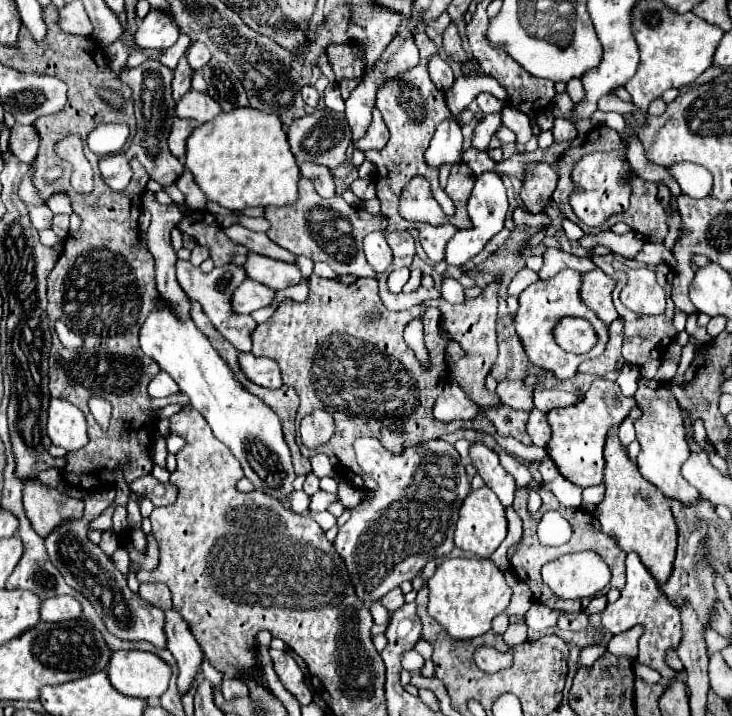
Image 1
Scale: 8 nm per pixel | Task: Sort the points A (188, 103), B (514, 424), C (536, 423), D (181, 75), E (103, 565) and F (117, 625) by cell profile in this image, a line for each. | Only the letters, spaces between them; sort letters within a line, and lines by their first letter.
A
B
C
D
E F

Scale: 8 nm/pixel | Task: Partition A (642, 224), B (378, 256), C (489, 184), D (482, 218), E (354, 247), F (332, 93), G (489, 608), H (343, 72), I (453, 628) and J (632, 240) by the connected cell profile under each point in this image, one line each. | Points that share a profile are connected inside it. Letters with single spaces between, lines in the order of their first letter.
A
B
C D
E
F
G I
H
J

